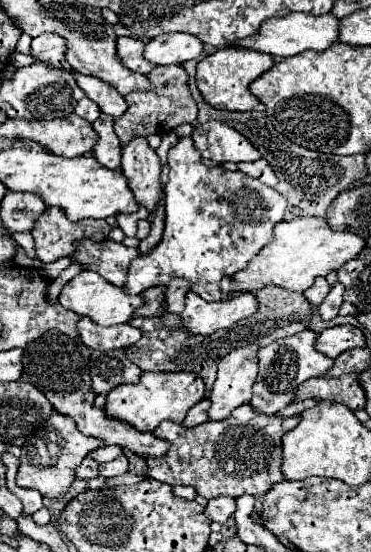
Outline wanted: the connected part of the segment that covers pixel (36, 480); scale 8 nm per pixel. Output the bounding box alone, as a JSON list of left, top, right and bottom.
[17,414,101,498]

